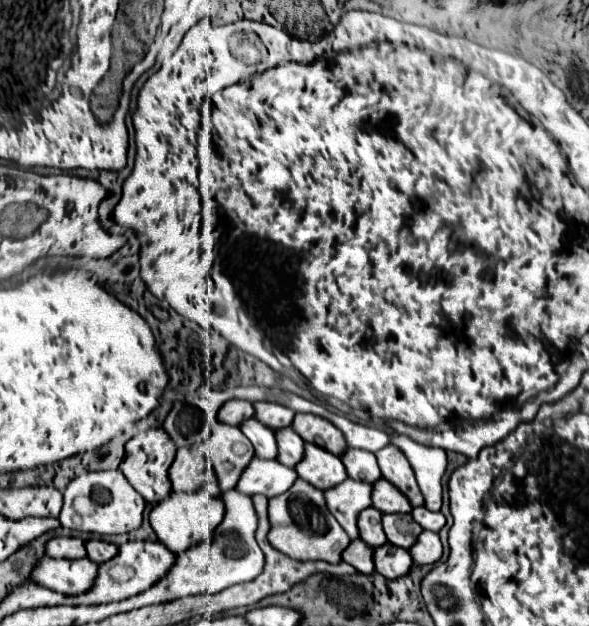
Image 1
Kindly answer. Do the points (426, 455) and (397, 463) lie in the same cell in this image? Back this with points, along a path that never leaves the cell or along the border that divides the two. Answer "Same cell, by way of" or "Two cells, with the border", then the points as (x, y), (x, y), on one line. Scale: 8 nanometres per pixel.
Two cells, with the border (390, 443), (399, 448), (407, 457), (415, 473), (417, 484), (423, 493), (424, 505)

